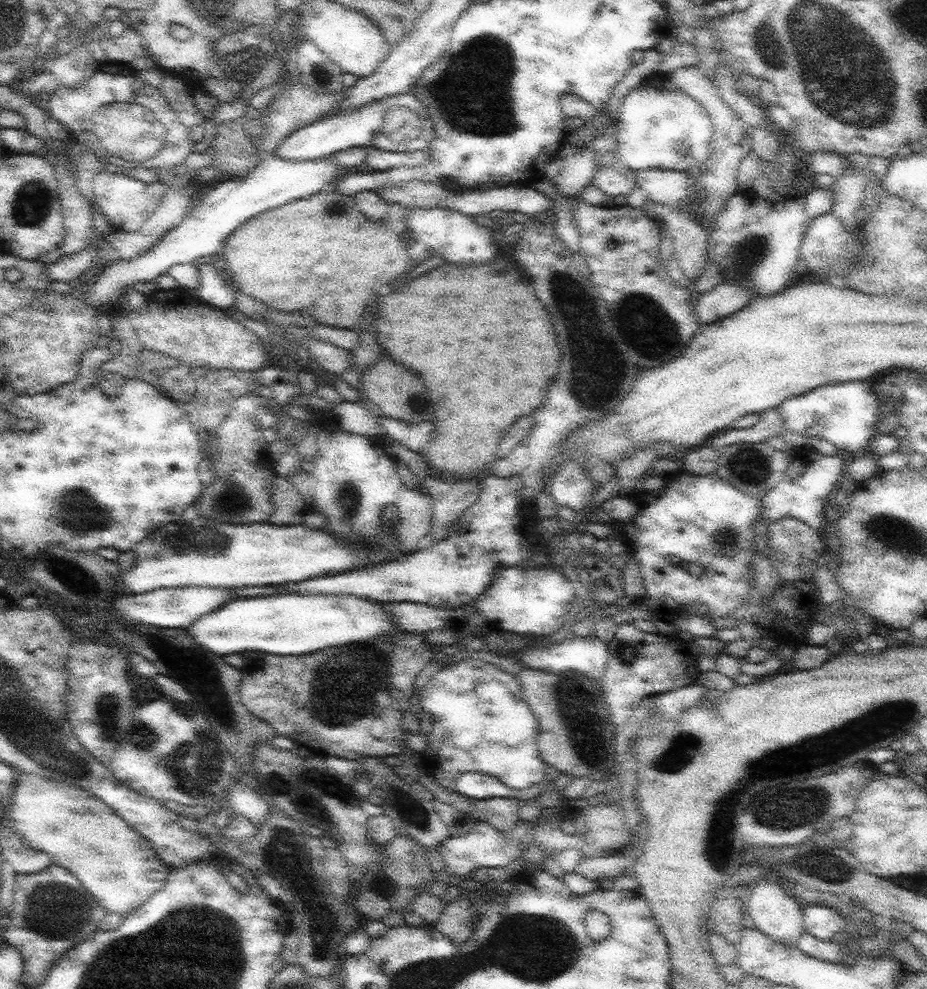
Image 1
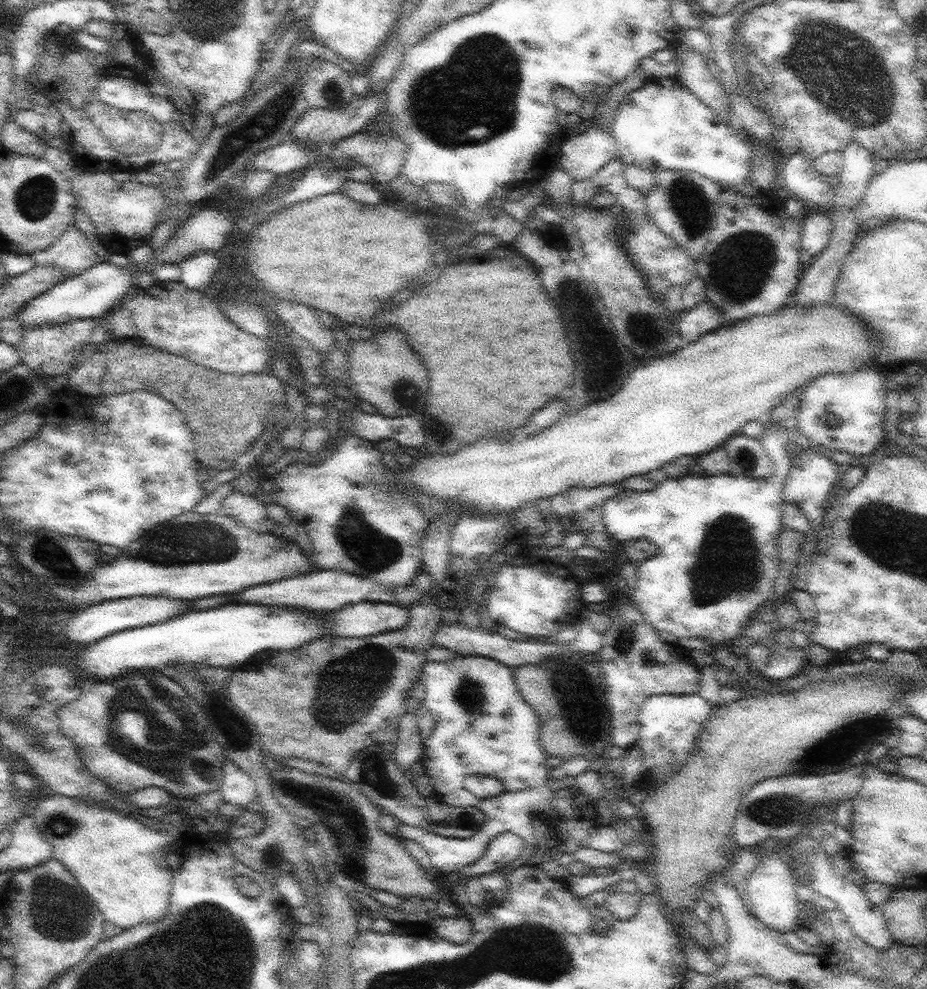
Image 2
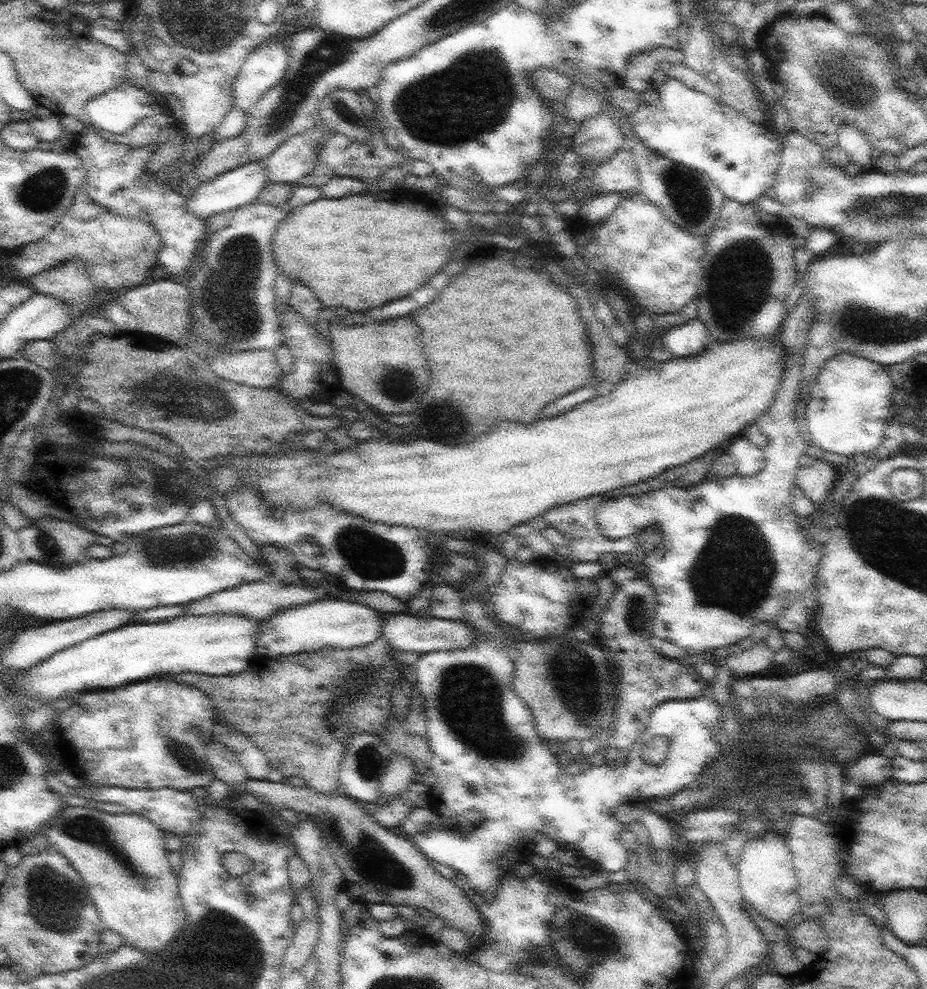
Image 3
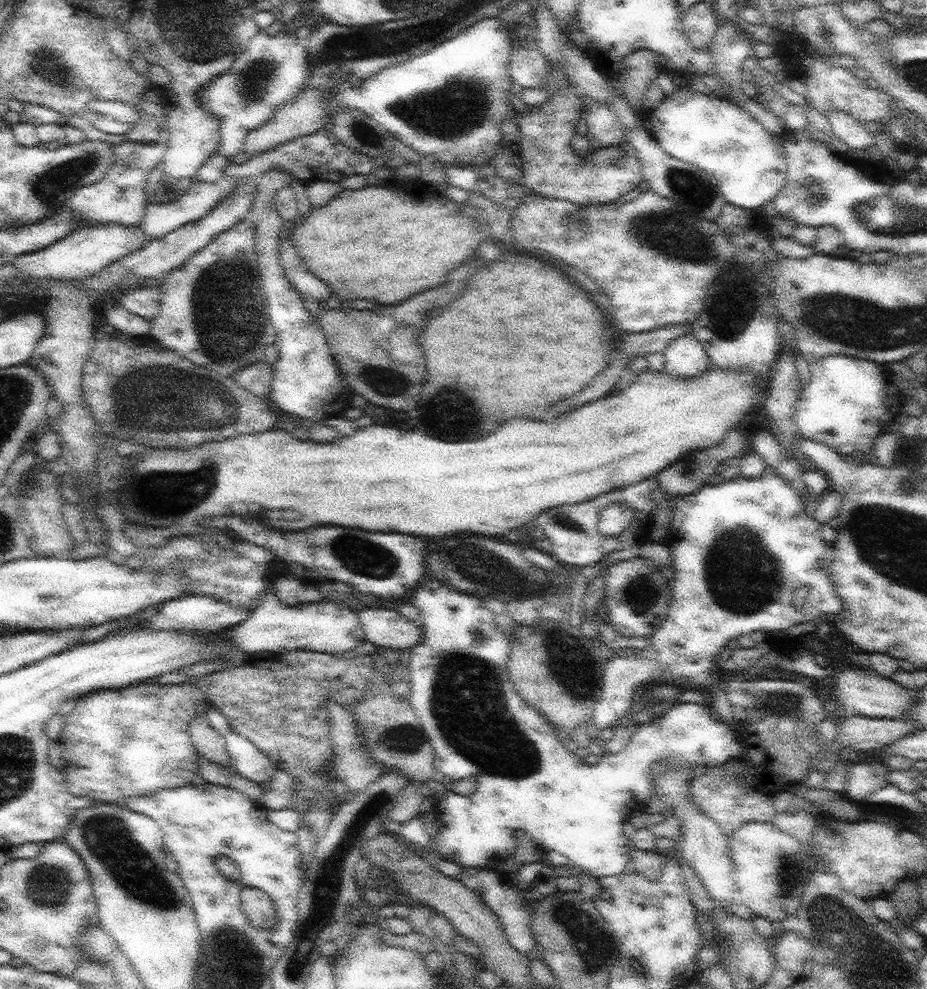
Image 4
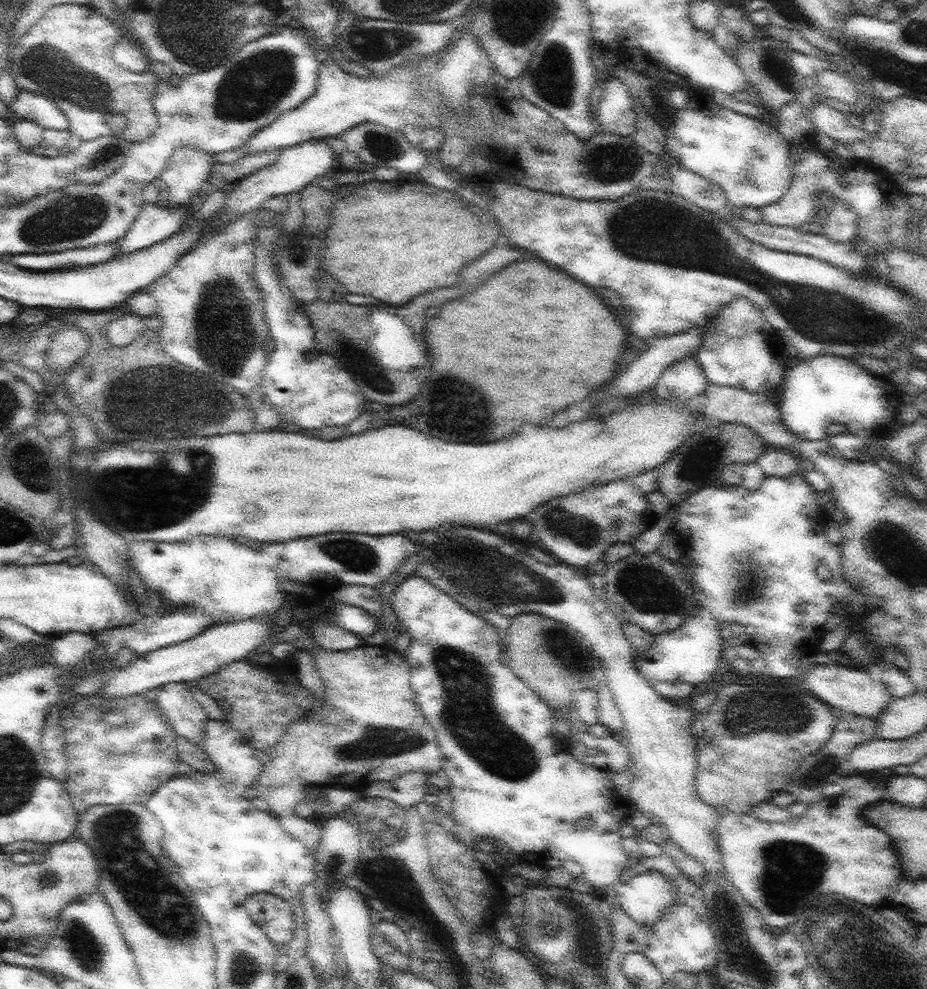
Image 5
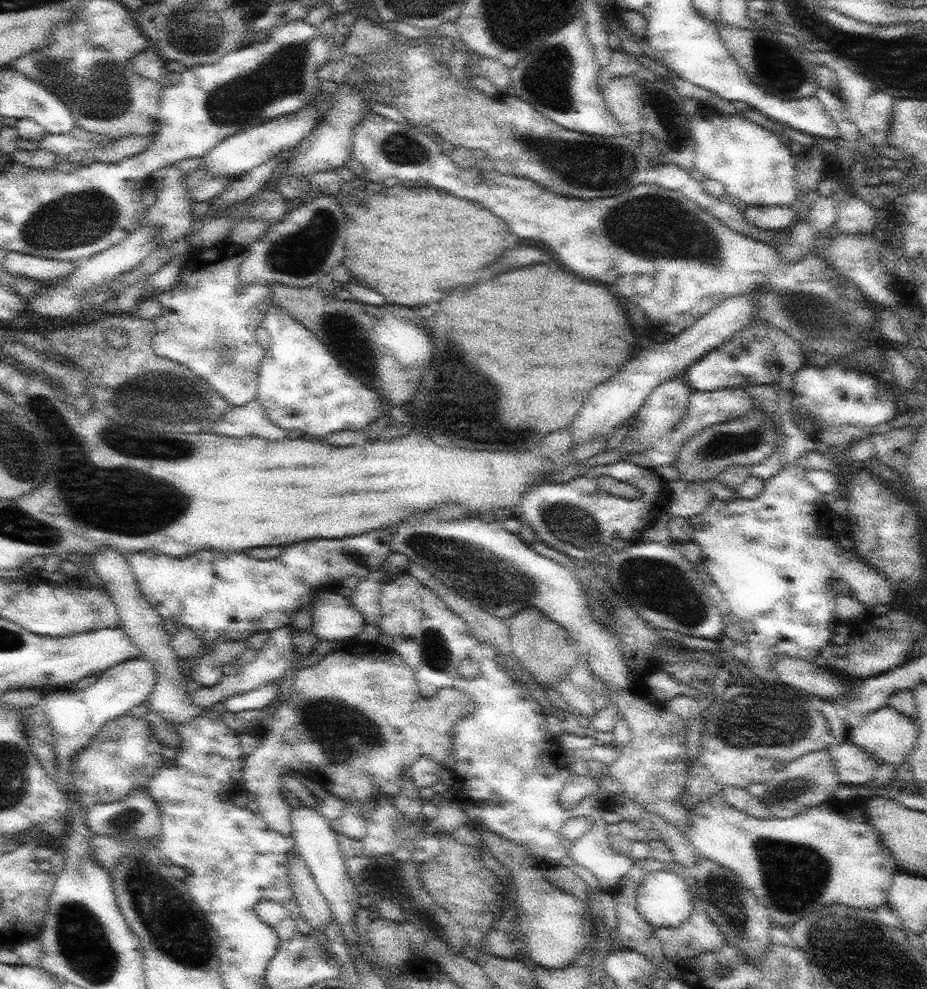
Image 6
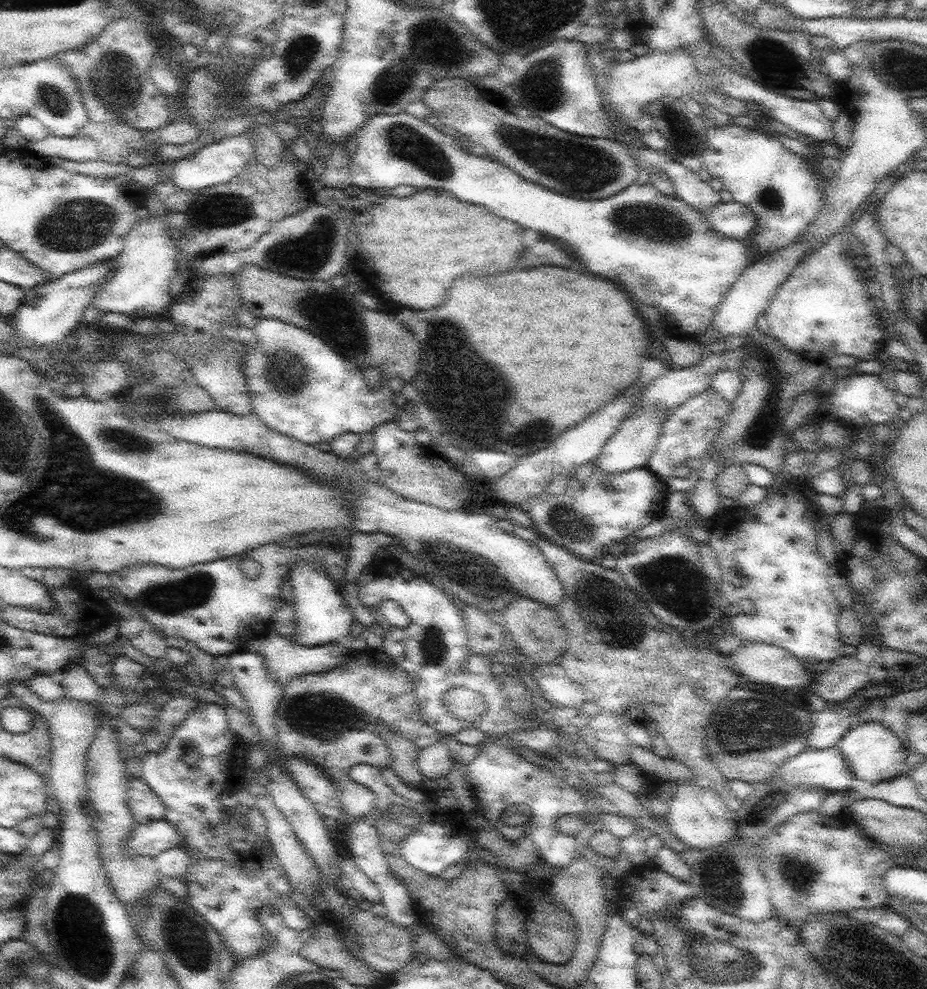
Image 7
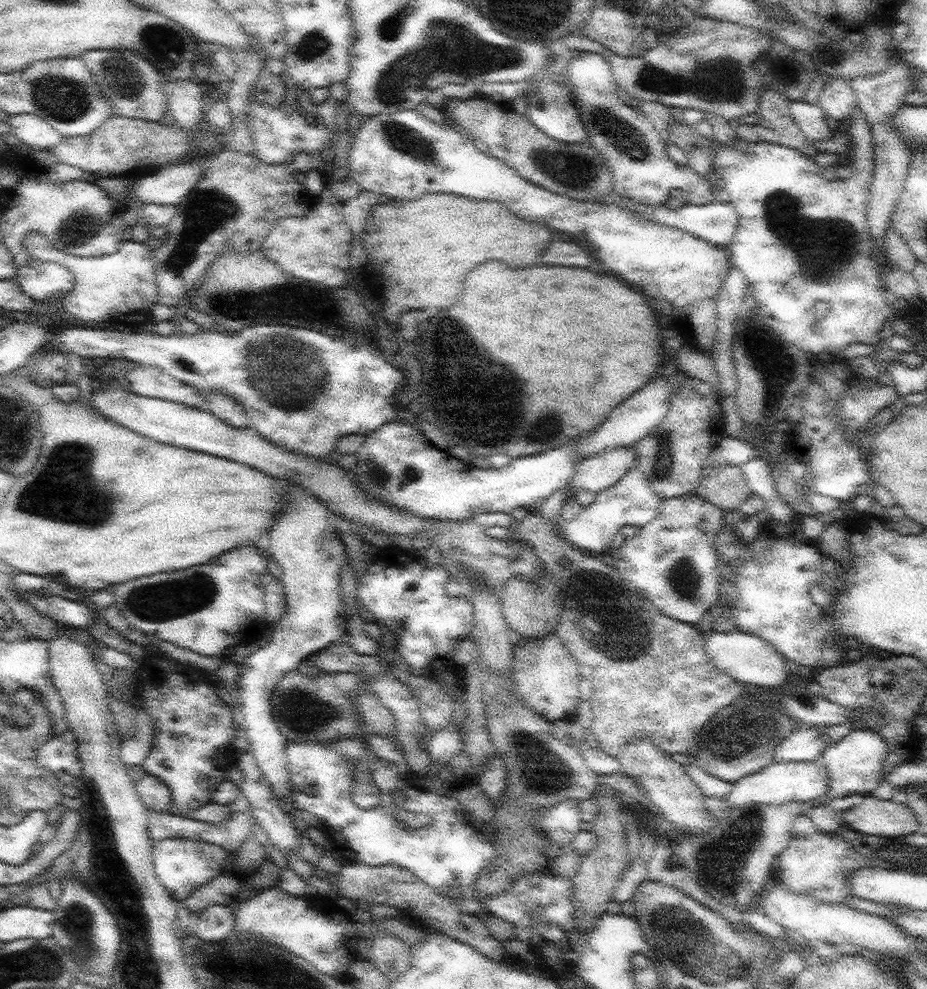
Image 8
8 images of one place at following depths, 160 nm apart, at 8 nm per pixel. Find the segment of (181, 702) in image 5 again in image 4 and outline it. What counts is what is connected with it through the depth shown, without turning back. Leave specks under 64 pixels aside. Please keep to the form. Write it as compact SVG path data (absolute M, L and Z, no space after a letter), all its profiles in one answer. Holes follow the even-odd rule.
M197 714L191 722L189 730L199 754L210 762L233 766L223 736L212 728L205 714Z

